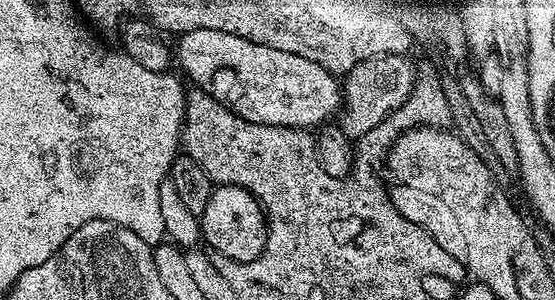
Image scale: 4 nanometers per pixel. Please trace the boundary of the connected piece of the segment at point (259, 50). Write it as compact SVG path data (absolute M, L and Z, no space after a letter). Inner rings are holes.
M197 29L181 34L177 41L178 46L175 44L172 49L176 65L194 80L193 84L197 88L203 89L220 104L227 105L237 117L242 117L245 121L310 131L313 130L313 125L325 126L329 122L326 120L333 113L335 116L343 106L339 78L320 67L320 63L304 59L304 55L292 55L292 51L276 51L276 47L264 47L264 43L252 43L240 35L228 35L228 31Z

